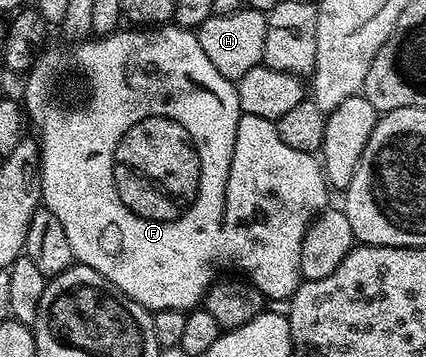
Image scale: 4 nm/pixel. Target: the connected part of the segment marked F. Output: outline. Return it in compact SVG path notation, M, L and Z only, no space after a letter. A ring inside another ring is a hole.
M116 30L107 36L89 38L84 42L74 43L72 45L73 49L71 49L70 52L61 52L58 56L53 52L47 53L46 56L38 55L33 61L32 68L29 69L27 75L24 77L24 80L26 80L23 108L26 113L31 114L31 128L32 131L34 128L34 130L38 132L36 135L39 137L39 147L41 149L41 199L47 211L51 214L55 214L55 218L59 218L59 222L63 225L63 230L67 234L67 242L71 242L74 261L78 264L91 266L91 270L103 274L103 278L107 278L109 285L120 292L121 295L131 298L135 302L139 302L144 308L148 308L149 311L154 314L159 312L188 313L190 310L196 309L198 305L202 303L203 297L209 288L212 287L218 279L219 274L217 274L217 268L237 267L239 271L246 272L244 275L247 277L247 280L257 287L270 301L288 301L290 297L292 297L293 291L301 285L303 279L301 275L301 247L303 246L305 231L308 230L309 225L317 219L320 213L326 211L327 204L325 204L325 199L331 195L330 189L326 185L325 174L318 157L307 152L291 150L291 146L287 146L287 142L283 142L283 138L279 138L277 125L274 121L243 115L241 107L239 106L236 87L231 86L231 81L227 78L223 78L219 74L219 70L215 70L211 66L211 58L205 57L203 54L203 46L199 46L196 41L189 40L189 42L185 44L173 44L173 40L169 36L120 36L120 34L121 32ZM85 72L89 72L89 96L83 97L82 100L69 100L69 84L65 79L73 80L74 86L81 88L85 84Z

